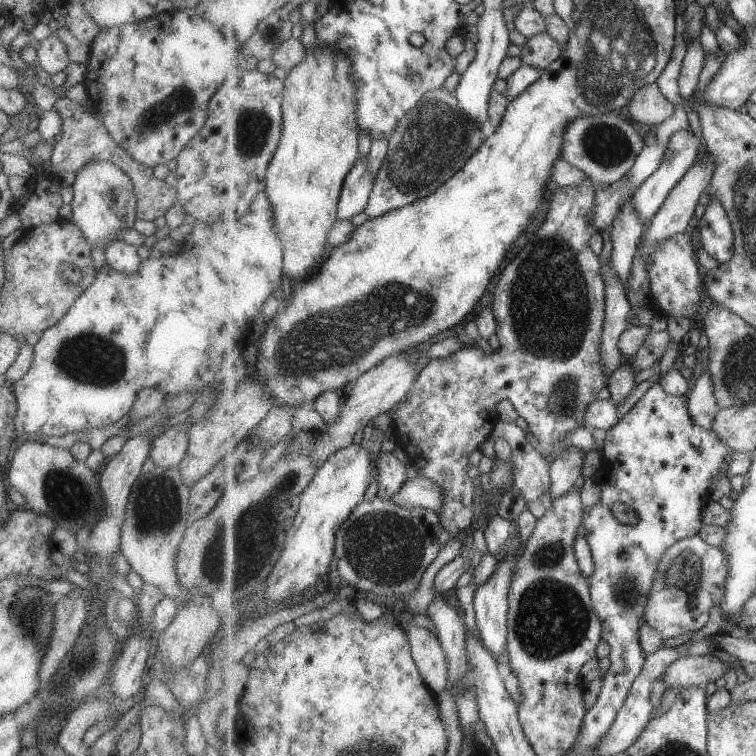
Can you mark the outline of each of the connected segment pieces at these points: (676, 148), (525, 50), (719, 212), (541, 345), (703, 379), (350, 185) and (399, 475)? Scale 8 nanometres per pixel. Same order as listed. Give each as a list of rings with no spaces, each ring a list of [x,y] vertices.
[[[684,129],[675,131],[669,138],[668,149],[666,150],[664,161],[659,168],[636,190],[634,194],[634,205],[642,218],[643,222],[651,221],[659,212],[665,200],[669,196],[671,190],[685,176],[685,173],[696,163],[701,145],[705,146],[705,140],[697,134],[693,134],[693,130]]]
[[[548,32],[536,34],[523,46],[520,57],[525,64],[544,71],[562,54],[563,48]]]
[[[710,198],[699,220],[697,232],[701,247],[719,264],[729,262],[734,257],[736,242],[732,222],[719,199]]]
[[[587,177],[581,184],[577,186],[559,187],[552,194],[549,202],[550,206],[546,214],[546,218],[543,224],[535,231],[535,234],[531,236],[533,242],[529,242],[523,250],[520,250],[514,257],[514,259],[502,270],[500,277],[494,288],[494,299],[492,300],[492,307],[498,320],[498,329],[496,335],[499,338],[500,346],[497,350],[493,350],[491,354],[485,354],[485,350],[479,347],[469,345],[463,347],[461,350],[455,352],[455,354],[446,357],[437,357],[429,362],[424,367],[417,378],[415,384],[413,384],[411,390],[411,396],[403,403],[395,412],[391,415],[393,434],[395,434],[395,440],[400,448],[407,454],[409,463],[415,466],[419,477],[425,477],[431,479],[433,482],[439,484],[444,490],[444,507],[438,512],[441,519],[442,527],[451,536],[459,534],[461,530],[467,532],[471,522],[475,521],[475,514],[473,514],[473,500],[477,495],[477,488],[473,484],[472,478],[467,475],[467,471],[471,467],[469,464],[469,456],[473,450],[478,450],[481,443],[488,437],[488,433],[483,436],[479,434],[479,410],[485,412],[485,414],[495,414],[495,408],[499,404],[499,400],[510,400],[516,412],[527,422],[529,430],[539,440],[537,449],[545,458],[554,458],[551,462],[556,461],[566,450],[561,451],[558,456],[555,457],[553,452],[553,444],[557,440],[561,440],[567,432],[571,432],[574,428],[583,426],[584,416],[589,404],[597,400],[597,394],[607,387],[609,384],[609,376],[604,371],[603,363],[601,362],[600,346],[602,341],[602,332],[605,326],[606,319],[606,280],[602,273],[602,260],[599,260],[599,256],[592,249],[591,240],[592,236],[595,236],[596,230],[593,228],[592,223],[592,211],[596,208],[596,196],[598,186],[593,179]]]
[[[703,371],[695,381],[688,398],[690,413],[695,422],[702,427],[711,428],[722,408],[718,403],[713,377],[709,371]]]
[[[368,156],[358,159],[353,165],[342,190],[338,210],[339,218],[349,220],[364,212],[376,181],[376,176],[369,170],[369,167]]]
[[[381,452],[376,460],[378,482],[377,496],[390,499],[403,488],[407,480],[406,464],[402,464],[395,454]]]

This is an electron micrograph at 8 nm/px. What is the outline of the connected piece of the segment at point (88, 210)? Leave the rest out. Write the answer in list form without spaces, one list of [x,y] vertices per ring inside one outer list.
[[[87,161],[76,172],[71,186],[72,200],[69,205],[72,210],[73,224],[81,231],[90,247],[99,244],[102,240],[107,244],[115,239],[117,231],[132,228],[132,224],[136,220],[134,186],[127,174],[118,166],[109,161]]]

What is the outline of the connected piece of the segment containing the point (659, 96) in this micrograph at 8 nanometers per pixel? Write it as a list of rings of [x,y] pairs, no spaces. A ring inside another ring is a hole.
[[[657,81],[640,88],[628,106],[629,117],[647,126],[659,126],[675,114],[675,106],[663,94]]]

